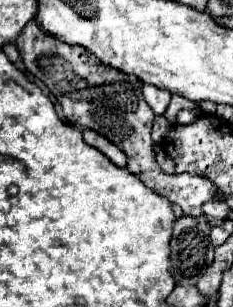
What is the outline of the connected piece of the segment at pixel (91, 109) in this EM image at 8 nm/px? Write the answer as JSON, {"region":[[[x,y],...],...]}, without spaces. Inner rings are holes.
{"region":[[[30,21],[16,37],[16,47],[26,69],[34,77],[42,79],[50,93],[58,99],[72,127],[92,129],[110,139],[128,155],[128,171],[138,175],[148,189],[182,207],[186,215],[202,215],[202,203],[216,197],[216,189],[212,189],[212,183],[204,181],[204,177],[196,177],[190,173],[168,175],[158,167],[156,155],[152,151],[154,141],[150,139],[154,113],[144,101],[142,85],[140,81],[136,81],[136,77],[128,77],[126,73],[120,73],[120,69],[112,69],[110,65],[100,65],[100,61],[96,61],[96,57],[92,57],[88,49],[80,49],[80,45],[74,47],[58,41],[52,35],[46,35],[34,21]]]}

